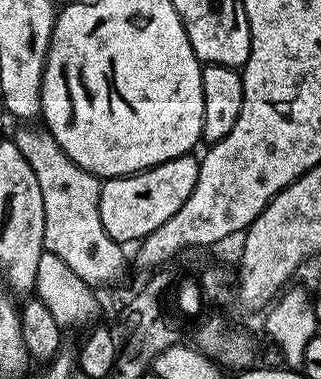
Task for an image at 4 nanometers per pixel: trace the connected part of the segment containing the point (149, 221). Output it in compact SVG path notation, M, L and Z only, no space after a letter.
M191 154L172 158L168 162L160 162L160 166L152 166L143 172L131 176L117 176L111 180L102 180L100 190L100 222L104 222L104 230L108 230L108 238L123 246L141 242L152 230L160 230L184 202L196 190L196 178L200 178L200 160Z

